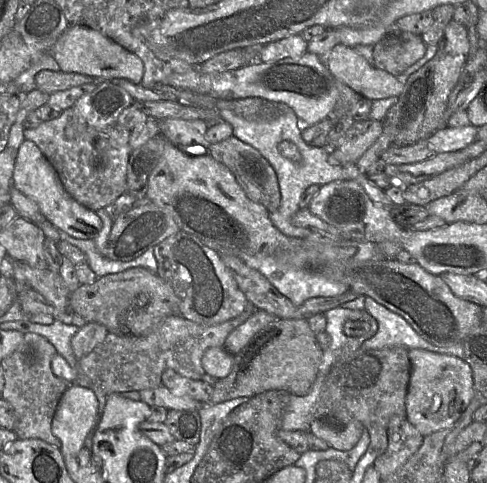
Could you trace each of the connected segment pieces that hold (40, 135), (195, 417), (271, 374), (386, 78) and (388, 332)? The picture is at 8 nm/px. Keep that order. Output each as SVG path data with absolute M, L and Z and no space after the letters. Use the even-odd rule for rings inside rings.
M73 107L63 110L57 118L42 122L36 128L24 129L24 139L30 140L38 146L57 172L66 191L77 202L93 211L105 208L126 192L127 165L131 153L129 137L130 131L119 124L115 124L105 130L89 127ZM68 124L73 125L73 129L76 131L75 138L66 137L65 129Z
M168 410L163 422L175 440L196 446L200 440L201 420L197 410Z
M278 318L276 321L270 323L269 325L264 327L262 330L260 330L257 334L255 334L254 337L248 342L248 344L240 352L234 355L233 365L232 365L232 369L230 373L226 377L222 379L218 379L216 381L216 384L213 387L213 393L211 395L209 403L202 404L202 406L218 404L221 402L229 401L229 400L240 398L240 397L253 397L255 395L261 394L269 390L283 390L290 394L298 395L298 396L306 395L312 388L317 378L319 367L322 362L322 358L323 358L323 349L318 344L317 339L316 339L316 334L311 330L308 319L306 318L301 318L301 319Z
M338 44L326 56L325 64L336 78L370 100L398 97L405 81L369 64L352 48Z
M365 296L365 308L376 320L376 333L361 343L367 350L382 349L389 346L403 346L410 349L423 349L434 353L449 354L464 358L463 344L438 347L422 338L400 315L390 311L370 296Z

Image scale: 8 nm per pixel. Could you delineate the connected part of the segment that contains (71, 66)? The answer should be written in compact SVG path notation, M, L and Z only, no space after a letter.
M69 25L50 50L60 70L106 80L126 79L134 84L142 81L144 65L135 54L127 51L101 32L82 25Z

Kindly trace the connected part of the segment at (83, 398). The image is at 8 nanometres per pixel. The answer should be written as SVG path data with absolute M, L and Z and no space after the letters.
M70 384L61 396L52 419L52 433L60 440L64 458L76 455L93 427L98 412L94 392L77 384Z

